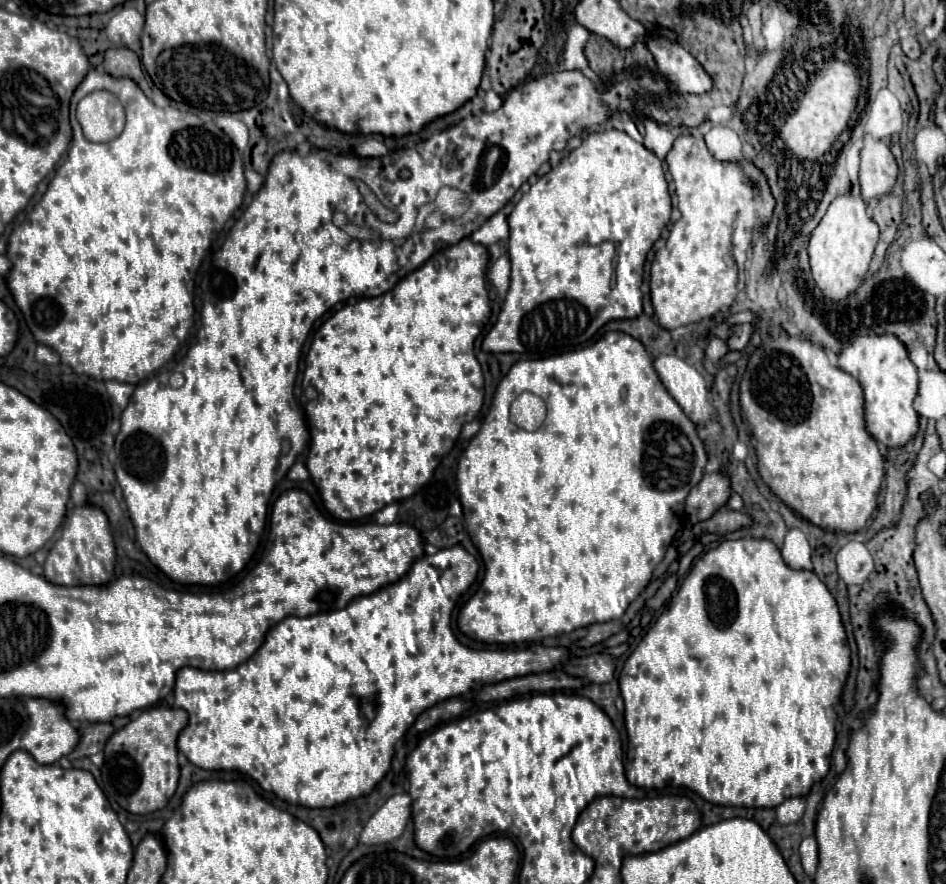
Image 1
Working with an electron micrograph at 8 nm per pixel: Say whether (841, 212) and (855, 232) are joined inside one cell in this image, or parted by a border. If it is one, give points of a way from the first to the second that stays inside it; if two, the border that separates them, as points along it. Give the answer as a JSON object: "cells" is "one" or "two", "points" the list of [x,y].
{"cells":"one","points":[[850,224]]}

